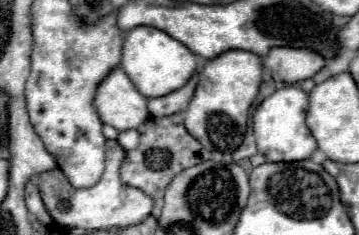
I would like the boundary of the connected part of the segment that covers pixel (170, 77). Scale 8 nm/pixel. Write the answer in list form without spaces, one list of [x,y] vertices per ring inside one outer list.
[[[135,27],[125,37],[121,69],[129,75],[133,85],[145,97],[163,97],[181,89],[195,73],[195,67],[197,67],[197,57],[183,43],[175,41],[161,29]]]

